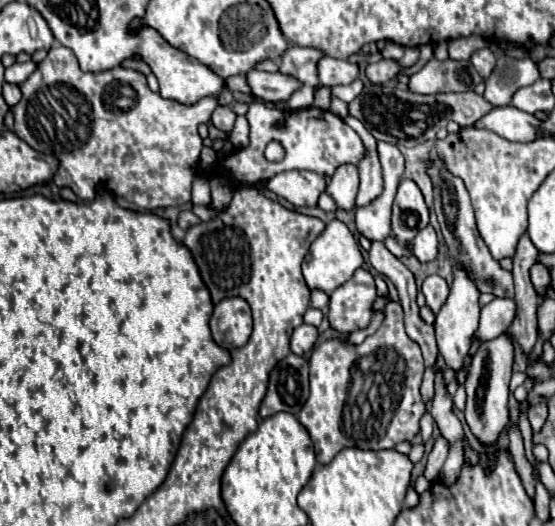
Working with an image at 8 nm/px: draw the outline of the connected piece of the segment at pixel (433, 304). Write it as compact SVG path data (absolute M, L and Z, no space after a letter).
M430 275L422 283L422 293L426 297L426 305L434 313L444 305L444 301L448 297L448 291L450 291L450 287L448 287L448 283L440 275Z

